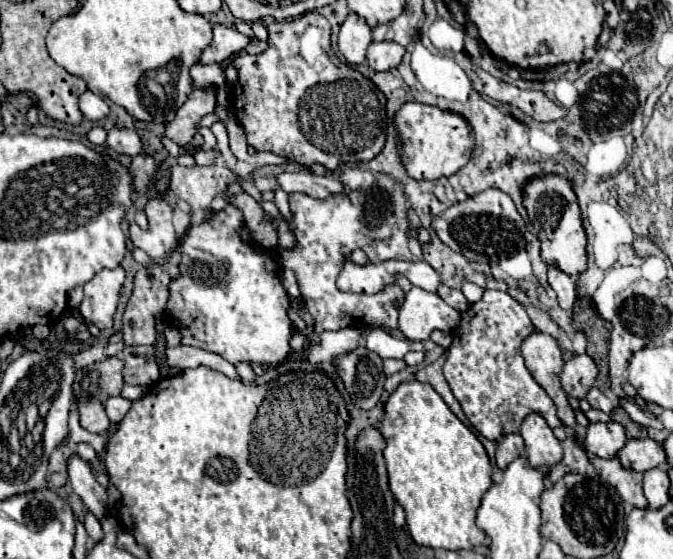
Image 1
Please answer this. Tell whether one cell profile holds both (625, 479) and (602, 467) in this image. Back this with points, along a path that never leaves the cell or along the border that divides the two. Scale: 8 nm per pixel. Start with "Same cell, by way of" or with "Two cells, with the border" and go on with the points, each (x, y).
Same cell, by way of (614, 471)

